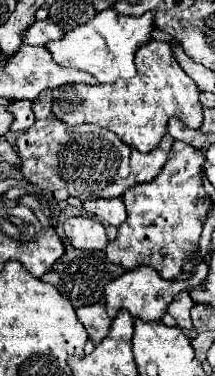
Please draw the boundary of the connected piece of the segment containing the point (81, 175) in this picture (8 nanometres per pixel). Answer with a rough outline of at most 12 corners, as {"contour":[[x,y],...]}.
{"contour":[[53,116],[17,136],[25,180],[79,200],[155,178],[173,144],[143,154],[97,124]]}

